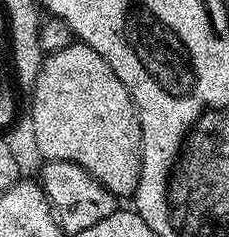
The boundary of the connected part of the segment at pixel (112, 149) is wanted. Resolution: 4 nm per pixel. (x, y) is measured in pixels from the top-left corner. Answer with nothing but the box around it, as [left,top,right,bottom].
[30,43,142,199]

